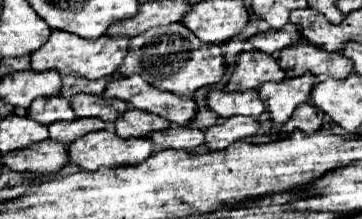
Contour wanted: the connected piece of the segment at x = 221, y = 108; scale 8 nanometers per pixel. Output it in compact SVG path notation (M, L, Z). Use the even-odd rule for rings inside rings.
M213 89L205 95L205 99L207 99L207 107L215 111L219 117L233 117L233 115L259 117L265 111L265 105L259 99L257 91L229 93L229 91Z

